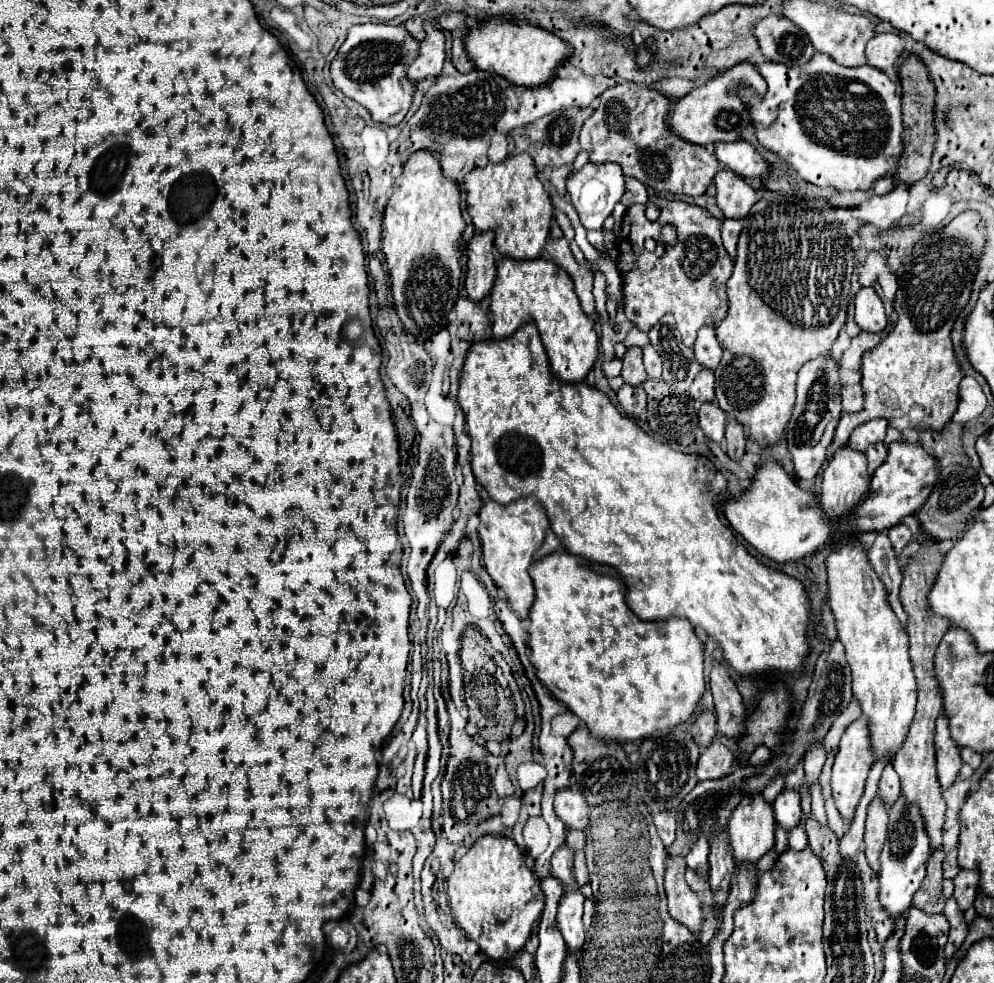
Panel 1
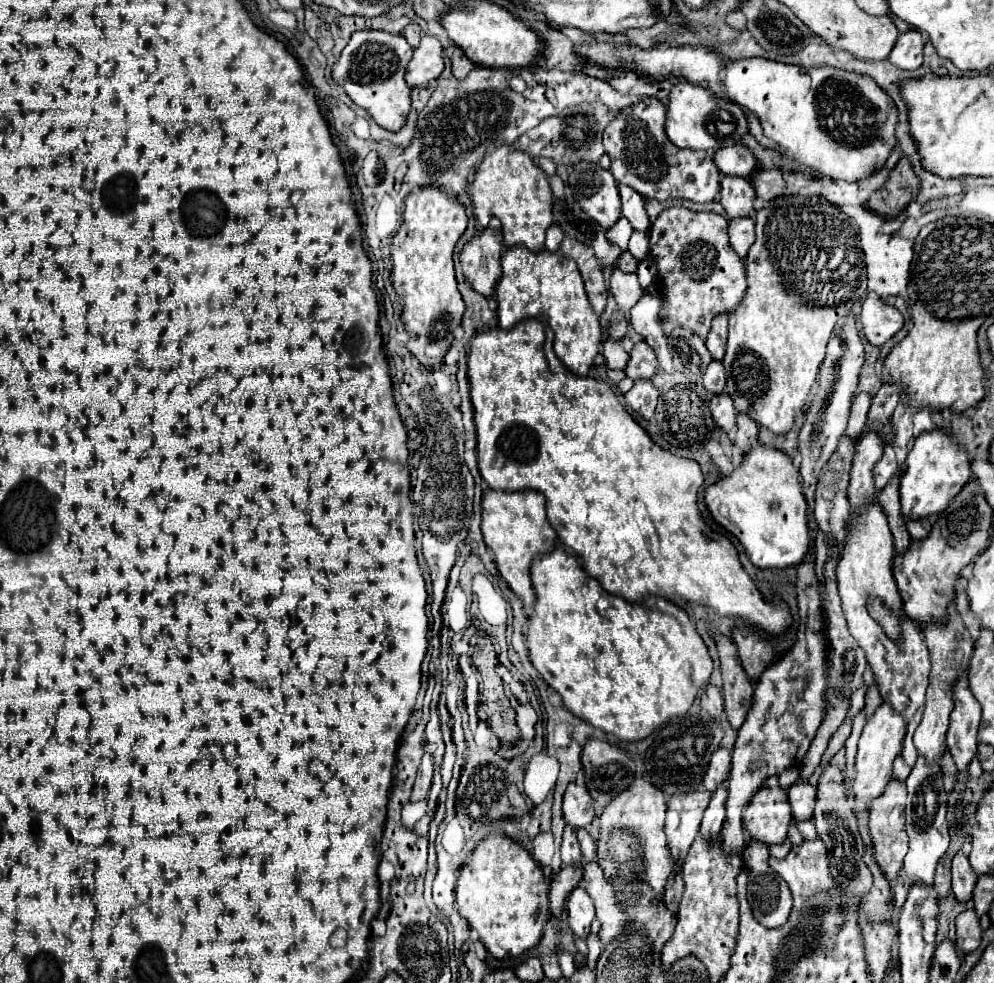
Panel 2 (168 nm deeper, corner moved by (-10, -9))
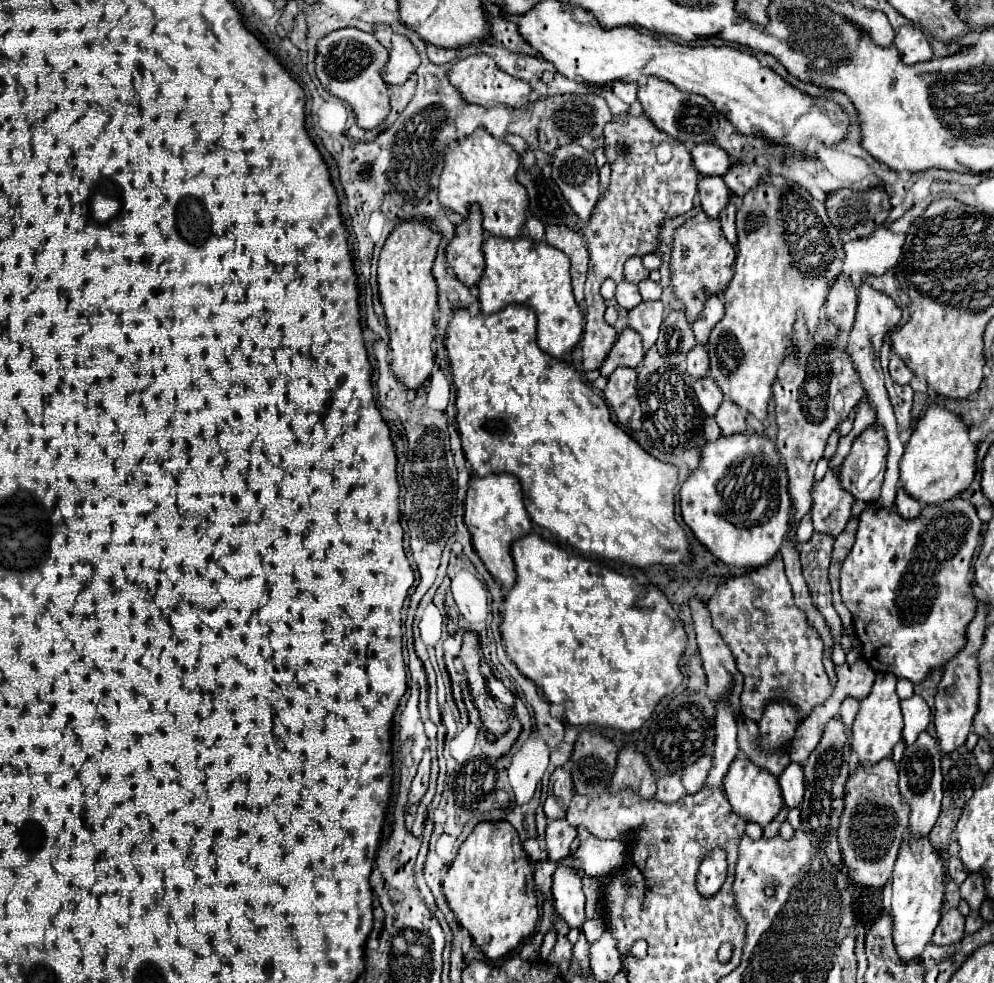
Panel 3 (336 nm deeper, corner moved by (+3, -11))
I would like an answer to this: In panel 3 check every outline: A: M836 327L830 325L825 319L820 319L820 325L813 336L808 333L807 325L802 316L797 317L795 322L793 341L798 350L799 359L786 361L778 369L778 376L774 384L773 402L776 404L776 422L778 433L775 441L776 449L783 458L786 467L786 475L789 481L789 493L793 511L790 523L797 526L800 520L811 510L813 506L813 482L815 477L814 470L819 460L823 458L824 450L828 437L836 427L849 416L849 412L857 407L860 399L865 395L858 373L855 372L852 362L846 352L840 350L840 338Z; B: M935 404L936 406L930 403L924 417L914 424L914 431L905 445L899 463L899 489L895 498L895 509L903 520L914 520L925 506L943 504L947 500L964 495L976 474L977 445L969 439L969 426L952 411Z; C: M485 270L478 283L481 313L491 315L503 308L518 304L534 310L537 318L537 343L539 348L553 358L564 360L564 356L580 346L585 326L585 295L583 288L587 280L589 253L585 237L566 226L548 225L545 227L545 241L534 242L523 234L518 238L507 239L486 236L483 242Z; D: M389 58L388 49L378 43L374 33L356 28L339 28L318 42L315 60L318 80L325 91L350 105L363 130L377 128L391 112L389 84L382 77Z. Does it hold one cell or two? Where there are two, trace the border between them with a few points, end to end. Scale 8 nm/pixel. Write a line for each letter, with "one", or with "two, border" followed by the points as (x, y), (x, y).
A: one
B: two, border (899, 487), (911, 497), (923, 506)
C: two, border (544, 241), (557, 247), (568, 258), (570, 262), (572, 294), (583, 312)
D: one

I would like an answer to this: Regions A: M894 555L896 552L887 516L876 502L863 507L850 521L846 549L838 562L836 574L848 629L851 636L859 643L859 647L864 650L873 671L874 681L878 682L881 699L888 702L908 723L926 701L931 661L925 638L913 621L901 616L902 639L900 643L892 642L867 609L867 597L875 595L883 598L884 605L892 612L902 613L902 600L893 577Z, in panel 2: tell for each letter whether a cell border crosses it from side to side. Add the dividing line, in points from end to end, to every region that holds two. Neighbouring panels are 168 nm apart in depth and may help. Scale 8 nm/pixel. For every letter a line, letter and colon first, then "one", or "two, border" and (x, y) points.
A: one

